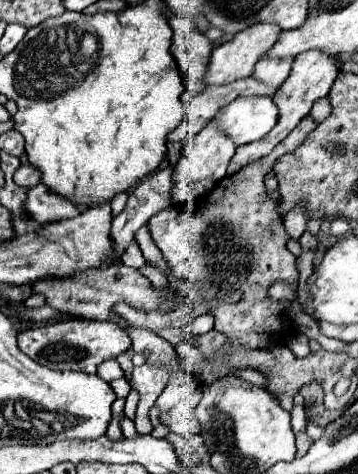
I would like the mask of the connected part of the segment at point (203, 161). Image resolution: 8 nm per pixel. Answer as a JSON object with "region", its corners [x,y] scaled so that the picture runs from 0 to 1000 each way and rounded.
{"region":[[[601,257],[578,262],[506,316],[506,333],[500,333],[494,354],[489,354],[483,422],[500,430],[517,430],[517,426],[534,426],[556,414],[573,414],[612,384],[612,376],[628,376],[634,350],[656,325],[656,312],[662,312],[656,300],[645,300],[645,291],[634,291],[623,283],[623,274],[612,274],[612,266],[601,266]]]}

